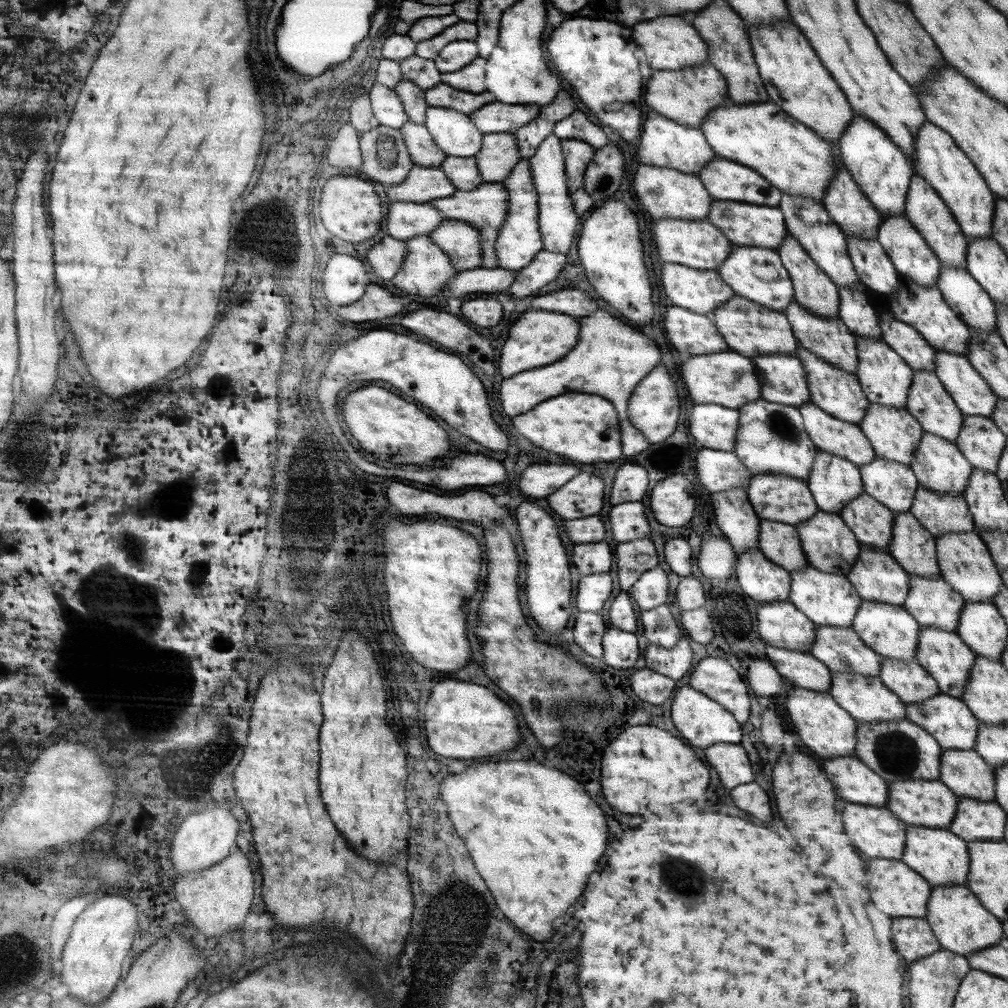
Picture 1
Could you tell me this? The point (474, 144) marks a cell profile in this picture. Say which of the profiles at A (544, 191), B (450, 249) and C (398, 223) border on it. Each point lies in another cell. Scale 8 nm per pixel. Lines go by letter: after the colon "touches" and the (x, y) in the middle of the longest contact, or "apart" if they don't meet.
A: apart
B: apart
C: apart

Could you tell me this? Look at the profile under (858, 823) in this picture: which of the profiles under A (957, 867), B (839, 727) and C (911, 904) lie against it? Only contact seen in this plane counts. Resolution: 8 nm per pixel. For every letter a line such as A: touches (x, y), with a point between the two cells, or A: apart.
A: touches (905, 842)
B: apart
C: touches (886, 858)

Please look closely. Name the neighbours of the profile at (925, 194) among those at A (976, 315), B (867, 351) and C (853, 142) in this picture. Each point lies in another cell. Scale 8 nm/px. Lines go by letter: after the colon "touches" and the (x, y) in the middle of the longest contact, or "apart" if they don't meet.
A: touches (952, 266)
B: apart
C: touches (906, 194)

